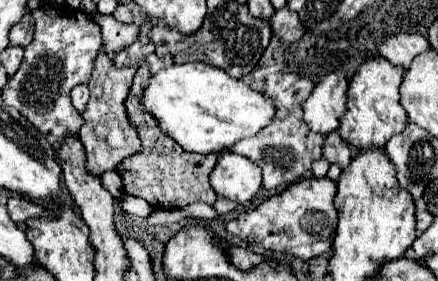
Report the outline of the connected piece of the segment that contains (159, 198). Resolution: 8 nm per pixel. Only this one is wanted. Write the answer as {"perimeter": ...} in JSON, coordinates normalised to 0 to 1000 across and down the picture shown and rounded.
{"perimeter":[[[317,121],[317,142],[304,149],[295,171],[285,171],[281,185],[272,185],[263,206],[267,235],[281,235],[281,228],[313,235],[308,292],[299,306],[295,342],[285,349],[285,391],[290,391],[295,434],[304,441],[304,456],[313,463],[313,477],[322,491],[322,534],[313,548],[285,562],[267,591],[267,619],[281,641],[281,683],[295,698],[317,698],[317,705],[336,712],[349,740],[372,740],[372,747],[418,740],[441,719],[486,726],[495,690],[477,655],[477,619],[491,598],[495,555],[422,541],[413,520],[404,520],[400,498],[386,498],[377,477],[368,477],[368,463],[358,456],[358,434],[331,399],[331,384],[322,384],[322,320],[331,320],[331,299],[340,292],[340,270],[345,270],[331,199],[345,192],[349,178],[354,178],[354,164],[336,135],[336,121]]]}

